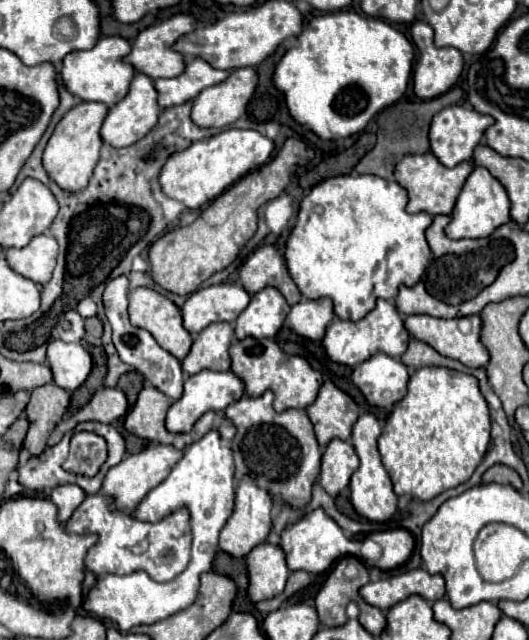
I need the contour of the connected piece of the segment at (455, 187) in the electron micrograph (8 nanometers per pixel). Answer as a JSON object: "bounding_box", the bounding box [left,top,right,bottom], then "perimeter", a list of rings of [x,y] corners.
{"bounding_box":[394,152,472,216],"perimeter":[[[432,152],[426,154],[408,154],[400,160],[400,164],[396,164],[394,170],[394,178],[396,182],[408,190],[408,212],[428,212],[430,216],[438,216],[438,214],[452,214],[456,198],[466,182],[466,178],[472,172],[472,164],[470,162],[460,162],[454,168],[446,168],[438,162],[438,158],[434,158]]]}

